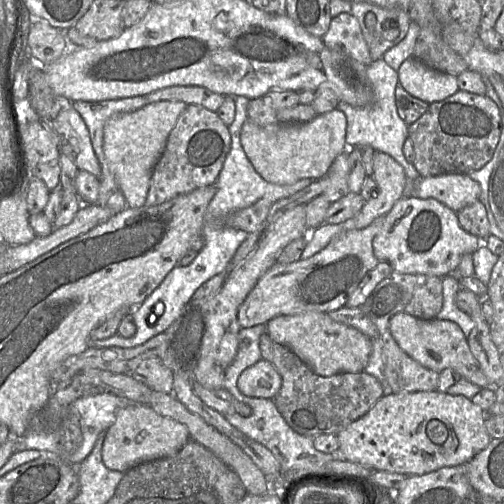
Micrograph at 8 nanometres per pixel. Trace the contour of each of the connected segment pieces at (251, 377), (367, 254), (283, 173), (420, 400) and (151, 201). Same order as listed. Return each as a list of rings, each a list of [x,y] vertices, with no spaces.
[[[261,359],[245,369],[237,380],[238,390],[248,397],[274,399],[282,378],[272,363]]]
[[[384,216],[363,229],[347,229],[312,257],[291,264],[274,264],[258,280],[237,312],[241,328],[266,325],[274,317],[303,312],[333,312],[346,306],[348,299],[378,259],[372,242],[384,224]]]
[[[333,111],[317,115],[302,124],[272,125],[261,127],[246,119],[242,125],[242,148],[256,172],[267,182],[277,185],[293,184],[301,179],[323,178],[335,158],[347,153],[347,120],[343,112]]]
[[[438,390],[383,395],[370,410],[336,434],[345,460],[375,471],[423,475],[443,467],[465,464],[492,439],[485,427],[486,412],[463,395]]]
[[[187,105],[171,130],[165,150],[153,168],[144,206],[160,205],[197,188],[214,184],[231,147],[231,136],[216,112]]]

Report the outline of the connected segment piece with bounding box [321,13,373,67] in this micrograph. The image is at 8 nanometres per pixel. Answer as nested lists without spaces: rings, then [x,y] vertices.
[[[352,13],[333,17],[321,39],[330,50],[341,52],[367,67],[373,62],[360,24]]]

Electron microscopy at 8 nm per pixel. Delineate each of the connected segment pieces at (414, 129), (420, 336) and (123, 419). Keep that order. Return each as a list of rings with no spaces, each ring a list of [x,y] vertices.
[[[458,90],[443,101],[429,105],[428,110],[409,125],[413,144],[413,166],[422,178],[442,174],[469,174],[480,170],[493,157],[502,131],[498,106],[489,97]]]
[[[397,313],[389,323],[390,332],[398,346],[425,368],[437,373],[447,368],[452,369],[460,377],[480,388],[488,388],[495,392],[497,386],[492,385],[482,372],[469,348],[467,337],[455,322],[436,318],[424,320],[406,313]]]
[[[129,404],[117,410],[114,424],[106,431],[102,459],[108,469],[125,473],[138,464],[174,456],[189,440],[184,424],[158,414],[148,405]]]

